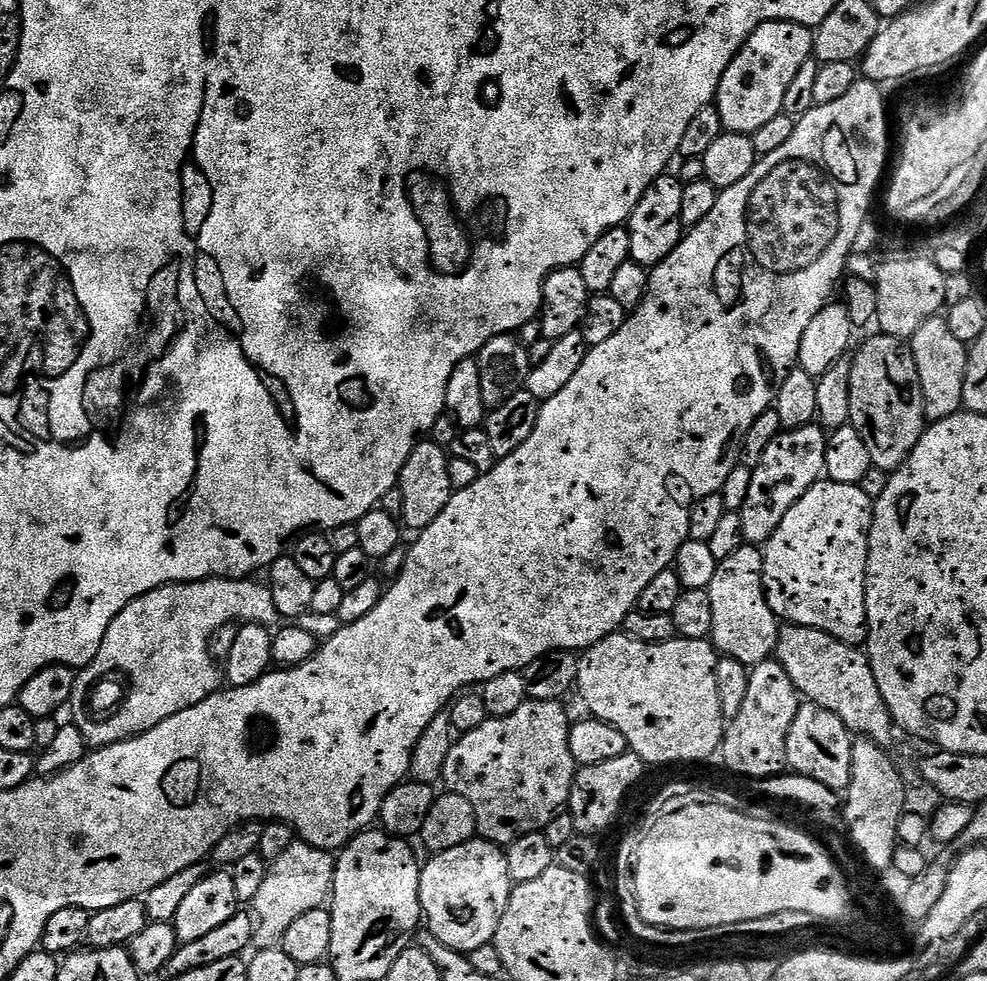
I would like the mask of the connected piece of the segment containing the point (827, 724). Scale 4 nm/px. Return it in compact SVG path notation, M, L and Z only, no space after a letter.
M815 706L801 707L786 738L786 764L797 776L818 782L840 794L850 782L854 736L834 714Z

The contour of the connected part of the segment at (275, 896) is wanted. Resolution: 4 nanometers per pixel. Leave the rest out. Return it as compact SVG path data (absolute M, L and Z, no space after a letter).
M294 842L282 858L271 861L270 871L261 889L250 903L254 917L254 944L257 949L274 948L286 934L286 929L300 915L325 907L332 890L332 876L336 873L337 857L323 848L311 848L303 842Z

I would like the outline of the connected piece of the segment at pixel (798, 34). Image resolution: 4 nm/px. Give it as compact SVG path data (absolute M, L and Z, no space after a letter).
M771 20L760 24L754 34L738 50L721 78L714 107L722 118L725 132L753 134L770 119L783 113L786 90L794 82L794 74L802 70L802 62L813 59L813 29L804 24Z

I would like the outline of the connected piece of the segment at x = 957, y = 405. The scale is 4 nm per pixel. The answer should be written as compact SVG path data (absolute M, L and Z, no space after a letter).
M932 316L910 339L912 360L918 370L924 414L929 421L945 420L964 408L964 379L968 365L968 348L958 342L948 329L947 319Z

